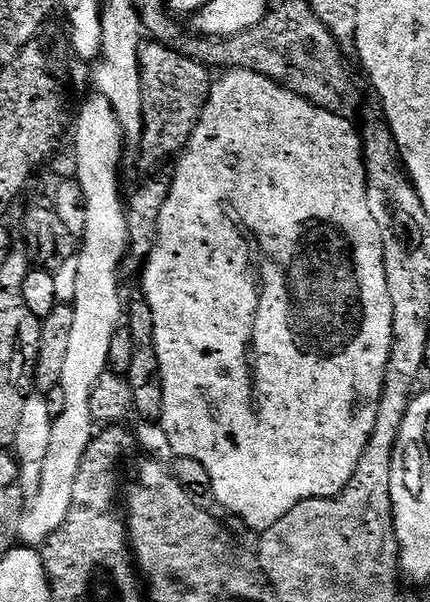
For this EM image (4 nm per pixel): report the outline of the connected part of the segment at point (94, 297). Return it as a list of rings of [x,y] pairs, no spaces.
[[[91,96],[85,99],[80,114],[74,117],[74,180],[82,187],[82,195],[86,195],[86,231],[74,261],[76,282],[72,285],[70,298],[74,328],[58,386],[58,393],[64,396],[64,406],[58,409],[52,422],[50,448],[46,450],[46,459],[42,463],[42,483],[38,483],[38,491],[27,502],[20,520],[19,540],[28,547],[43,546],[45,539],[62,525],[70,511],[78,467],[82,467],[82,455],[86,455],[86,447],[94,436],[94,422],[90,415],[94,383],[98,383],[108,369],[110,339],[114,339],[126,317],[125,302],[120,302],[120,264],[128,250],[126,201],[124,197],[120,198],[120,160],[124,157],[126,138],[107,99]]]

